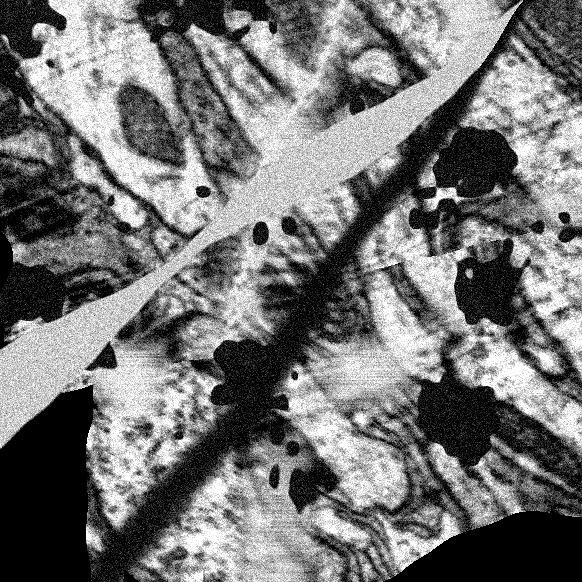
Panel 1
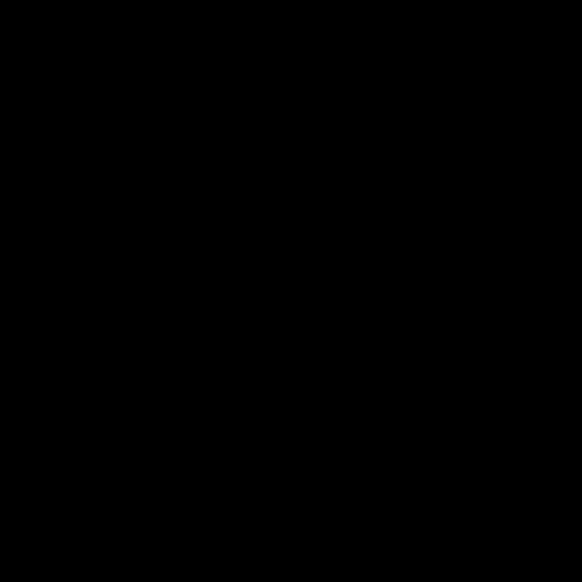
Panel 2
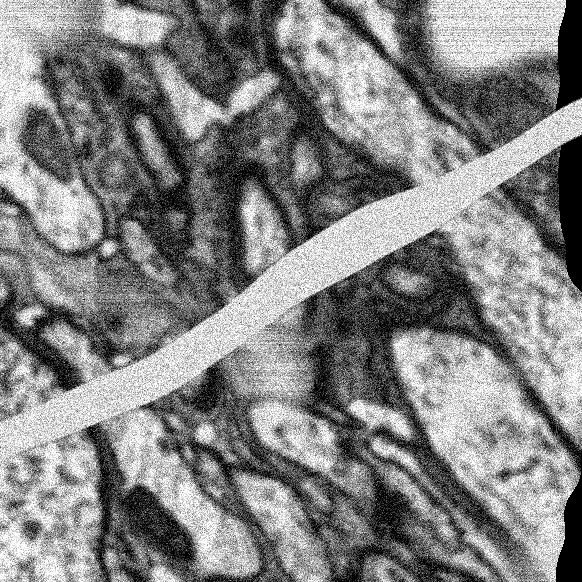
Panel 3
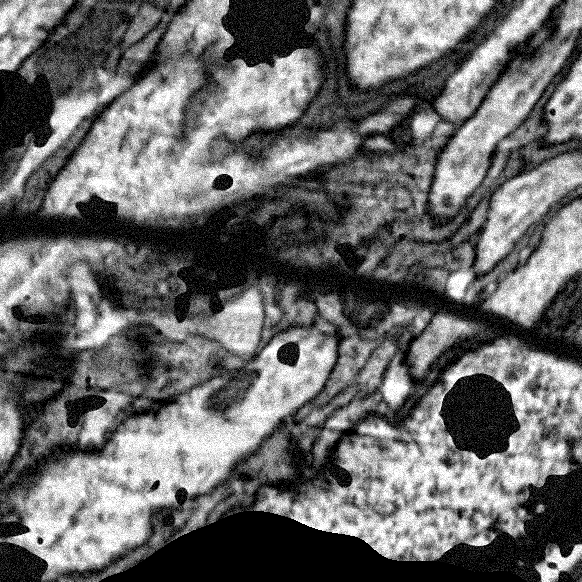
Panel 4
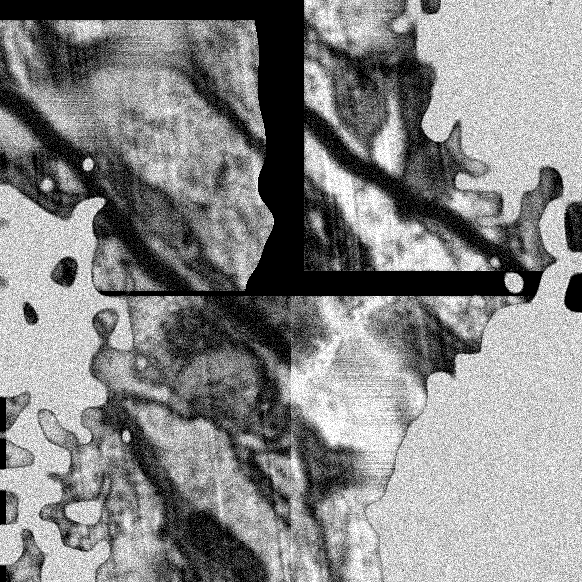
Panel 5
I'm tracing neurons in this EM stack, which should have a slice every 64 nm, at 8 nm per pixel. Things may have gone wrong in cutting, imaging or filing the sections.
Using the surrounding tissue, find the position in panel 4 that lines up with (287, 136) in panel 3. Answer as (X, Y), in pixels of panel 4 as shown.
(181, 214)

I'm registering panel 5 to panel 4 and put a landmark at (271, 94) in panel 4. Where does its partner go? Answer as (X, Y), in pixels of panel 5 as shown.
(371, 548)

